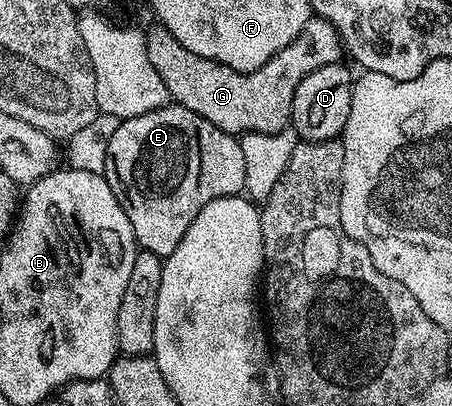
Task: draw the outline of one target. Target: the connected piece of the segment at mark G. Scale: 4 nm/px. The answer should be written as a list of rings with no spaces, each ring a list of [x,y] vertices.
[[[311,17],[308,25],[300,29],[300,37],[296,37],[296,41],[280,49],[276,57],[255,71],[228,69],[228,65],[220,61],[200,57],[184,49],[184,45],[180,45],[180,41],[176,41],[176,37],[172,37],[172,33],[161,25],[149,28],[146,55],[156,73],[160,73],[160,81],[164,81],[170,99],[177,106],[192,109],[192,113],[212,121],[216,129],[224,129],[224,133],[238,137],[248,131],[275,135],[287,130],[291,126],[294,90],[300,81],[304,81],[308,73],[324,69],[324,65],[339,62],[343,58],[344,48],[335,27],[328,21]]]

